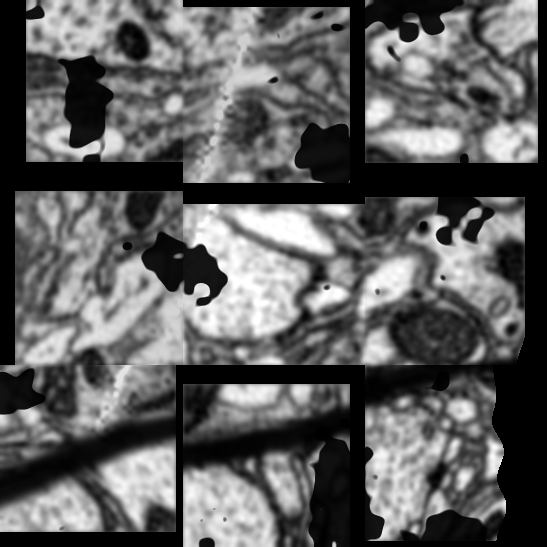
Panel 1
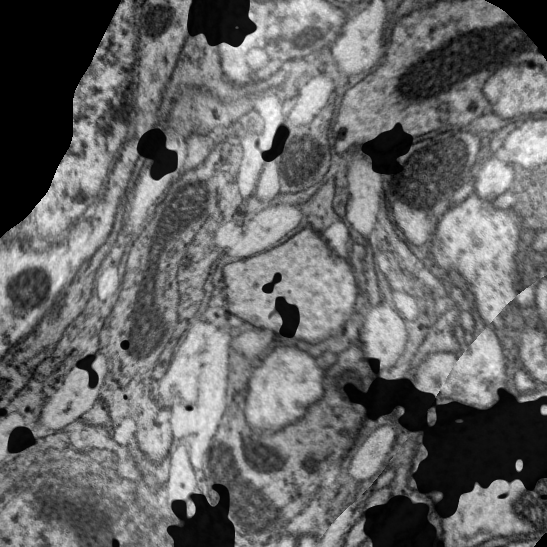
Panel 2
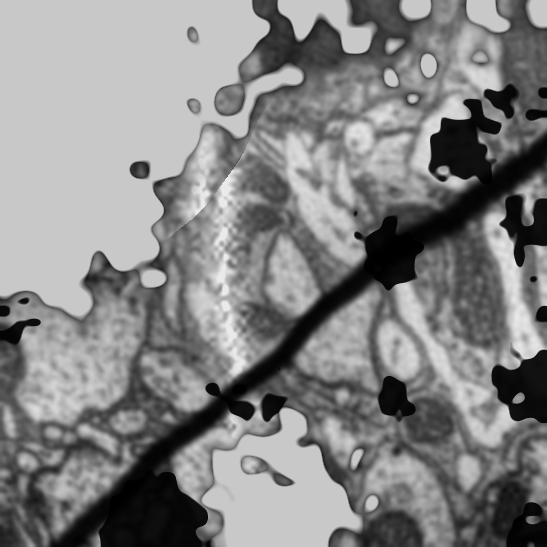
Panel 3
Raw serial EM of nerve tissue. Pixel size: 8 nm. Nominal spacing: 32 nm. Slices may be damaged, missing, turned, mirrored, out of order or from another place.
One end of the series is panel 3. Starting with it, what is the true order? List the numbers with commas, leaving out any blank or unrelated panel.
3, 2, 1

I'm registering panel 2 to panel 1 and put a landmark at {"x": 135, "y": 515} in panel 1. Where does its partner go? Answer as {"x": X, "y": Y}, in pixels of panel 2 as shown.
{"x": 507, "y": 526}

